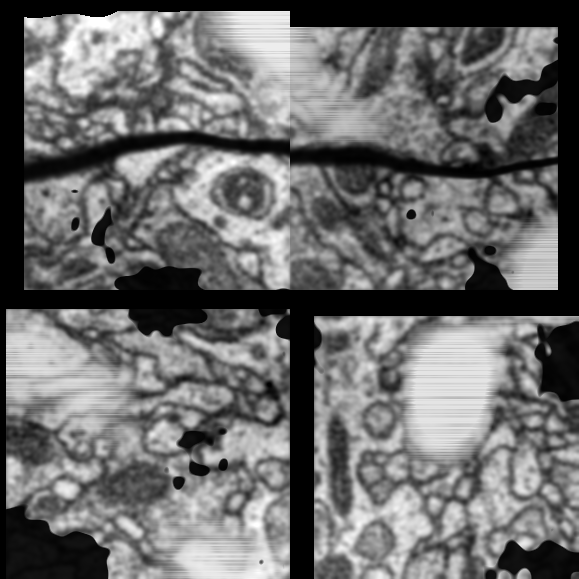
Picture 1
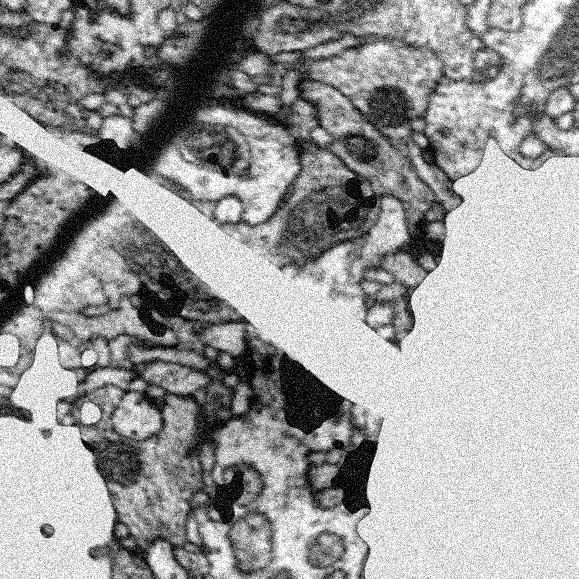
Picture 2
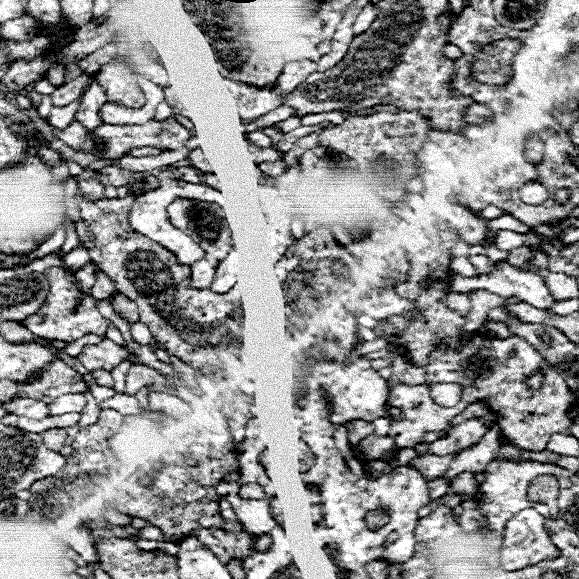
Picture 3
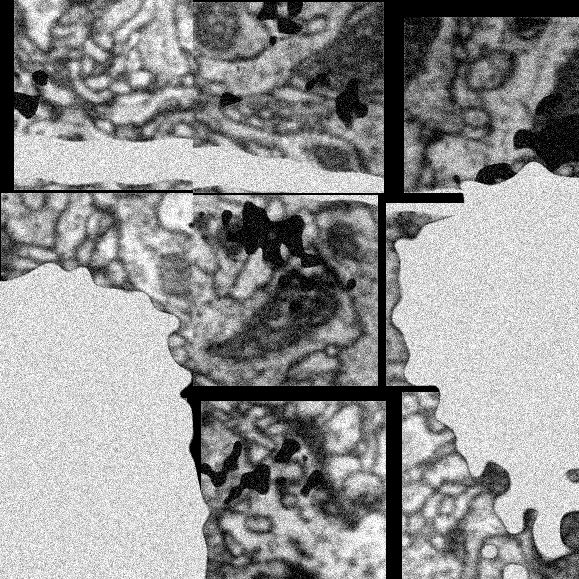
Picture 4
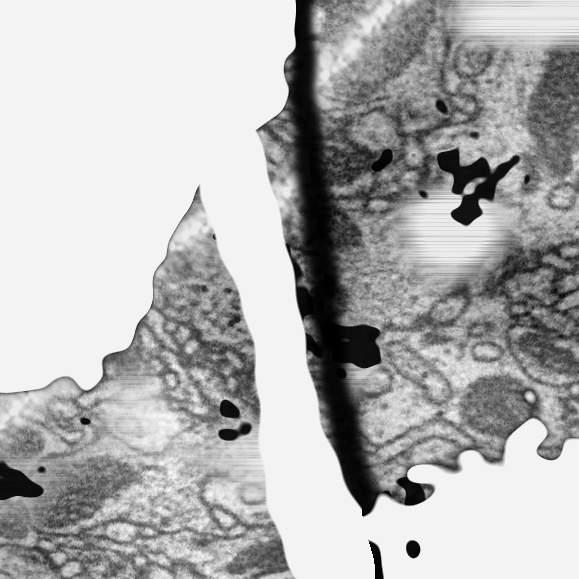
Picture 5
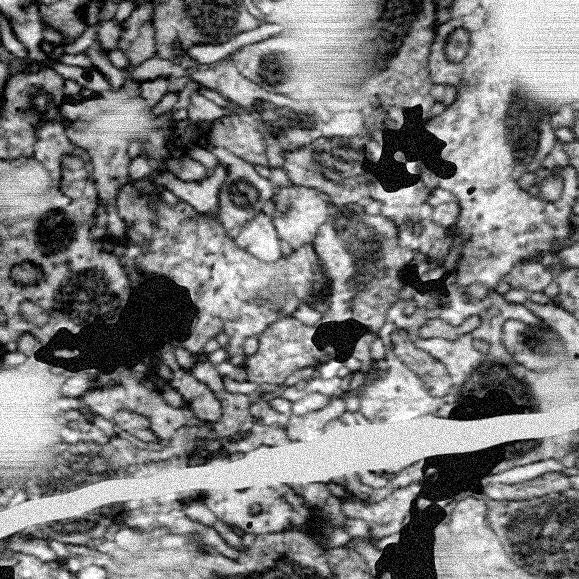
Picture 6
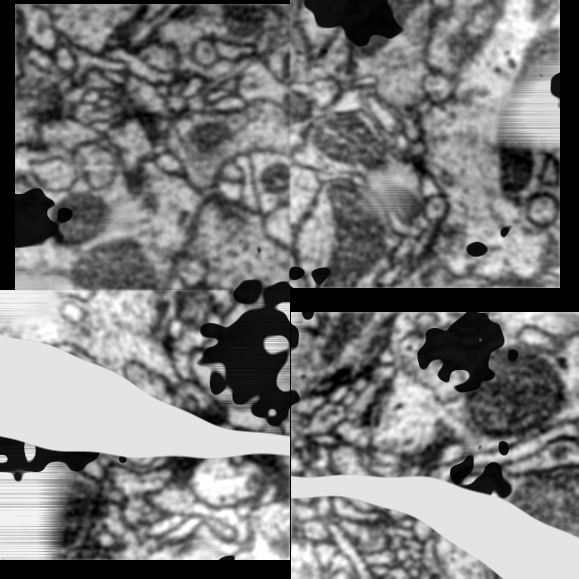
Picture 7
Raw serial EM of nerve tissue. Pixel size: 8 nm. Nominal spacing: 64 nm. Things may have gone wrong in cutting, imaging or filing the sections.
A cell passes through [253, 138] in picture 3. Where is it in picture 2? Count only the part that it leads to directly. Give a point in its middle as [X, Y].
[242, 81]

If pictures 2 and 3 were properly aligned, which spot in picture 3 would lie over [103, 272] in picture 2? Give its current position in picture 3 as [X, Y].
[104, 303]

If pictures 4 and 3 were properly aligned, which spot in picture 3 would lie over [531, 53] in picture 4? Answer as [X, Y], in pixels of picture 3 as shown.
[526, 43]

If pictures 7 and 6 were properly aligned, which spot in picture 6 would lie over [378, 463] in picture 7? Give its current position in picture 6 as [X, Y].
[377, 476]

